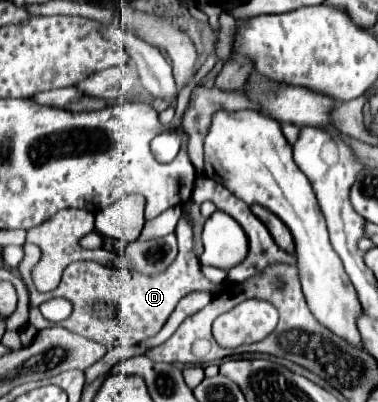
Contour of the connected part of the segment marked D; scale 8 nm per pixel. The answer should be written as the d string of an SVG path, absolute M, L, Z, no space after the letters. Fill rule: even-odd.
M187 214L181 216L181 220L177 222L175 228L175 236L179 242L179 254L173 260L173 264L163 272L163 274L143 274L143 272L135 272L135 270L121 270L115 266L103 266L99 262L73 262L65 268L63 278L59 282L59 286L55 290L51 290L49 294L41 294L32 282L31 272L37 266L37 262L41 260L41 250L35 244L25 244L25 258L19 264L19 272L21 272L22 280L25 283L29 293L30 315L29 324L35 326L37 330L53 326L53 322L49 322L47 318L43 318L43 314L39 312L39 304L47 302L51 298L67 298L73 304L73 312L69 318L65 318L63 322L59 322L63 328L83 334L103 346L107 346L109 350L115 346L135 346L141 340L147 340L151 336L155 336L163 324L167 322L169 314L175 310L175 306L179 304L179 300L183 296L187 296L193 290L209 290L209 292L217 292L221 290L221 286L211 284L203 274L201 274L201 262L197 258L197 254L193 252L193 224L191 218ZM87 302L107 302L107 304L115 304L117 306L117 316L113 320L99 320L93 318L87 310Z

